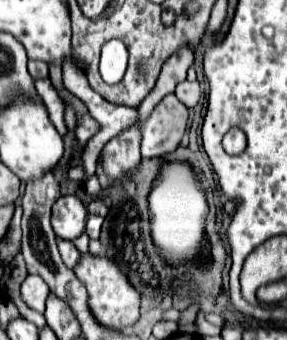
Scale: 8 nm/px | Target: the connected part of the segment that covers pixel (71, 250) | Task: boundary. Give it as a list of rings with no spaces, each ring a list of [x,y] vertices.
[[[59,240],[57,244],[59,244],[59,252],[61,252],[61,258],[63,258],[65,266],[73,270],[73,268],[79,264],[79,258],[81,258],[79,250],[75,248],[75,244],[73,244],[73,242],[65,242],[65,240]]]

